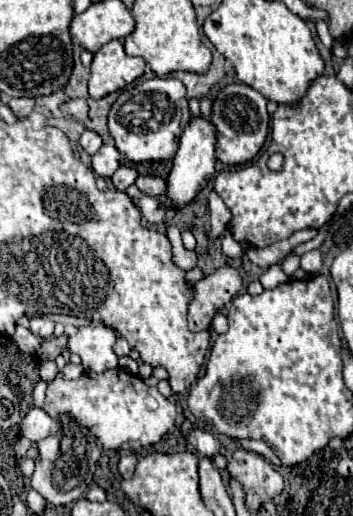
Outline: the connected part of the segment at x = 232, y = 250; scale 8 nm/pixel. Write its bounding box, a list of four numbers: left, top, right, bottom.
[219,229,245,258]

